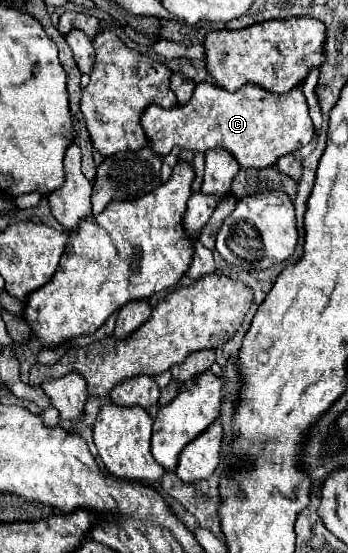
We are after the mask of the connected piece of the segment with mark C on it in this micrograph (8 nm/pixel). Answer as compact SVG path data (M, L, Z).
M207 81L195 87L187 105L173 109L149 105L141 115L141 127L157 157L169 155L177 145L199 153L225 149L237 159L241 169L265 169L275 165L279 157L307 145L315 133L301 87L283 95L273 95L257 85L245 85L229 93Z

